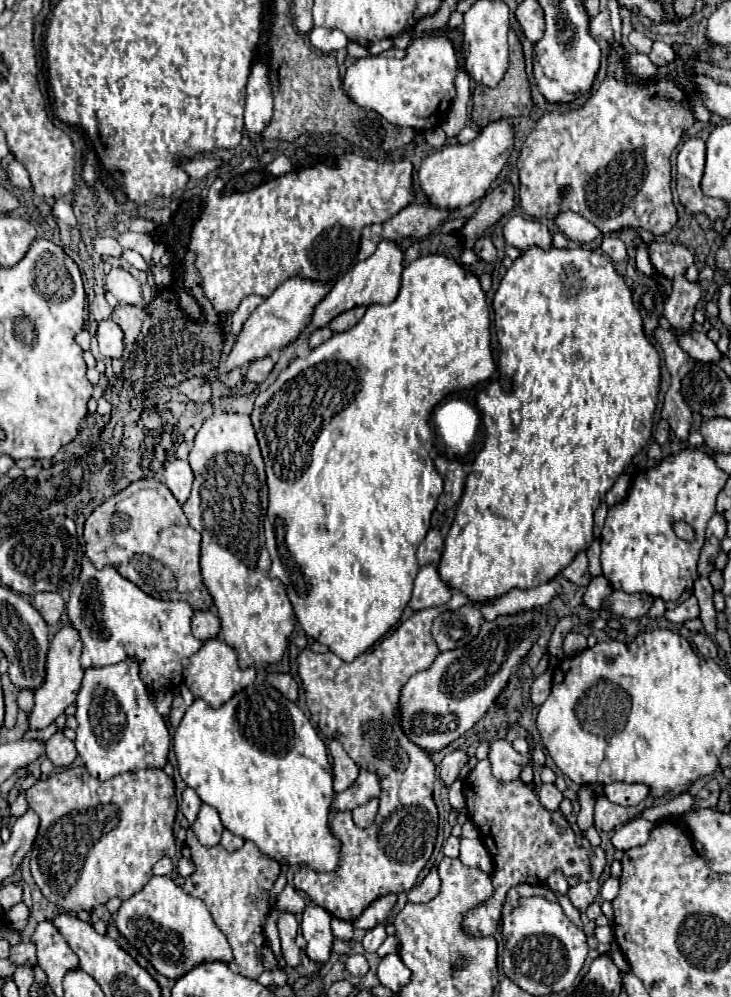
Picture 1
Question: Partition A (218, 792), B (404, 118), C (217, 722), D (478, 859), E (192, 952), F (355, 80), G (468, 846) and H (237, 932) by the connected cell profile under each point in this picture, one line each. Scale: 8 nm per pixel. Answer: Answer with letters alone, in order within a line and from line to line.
A C
B F
D G
E
H

